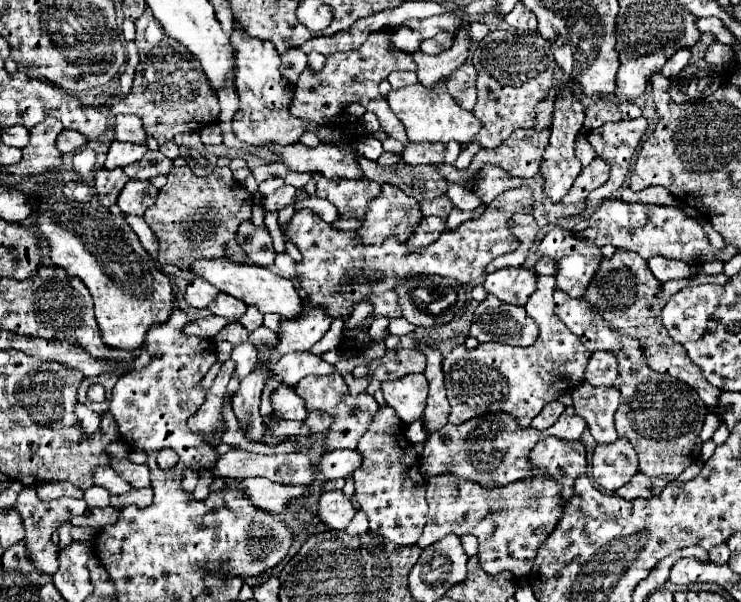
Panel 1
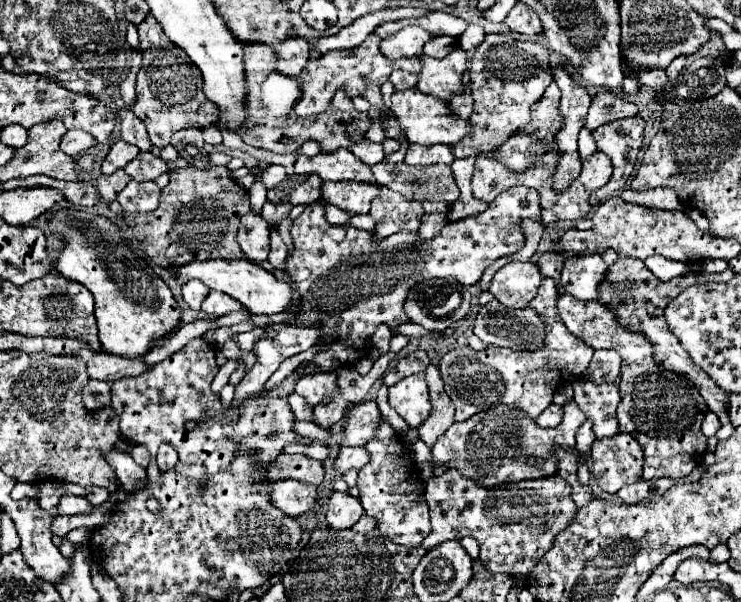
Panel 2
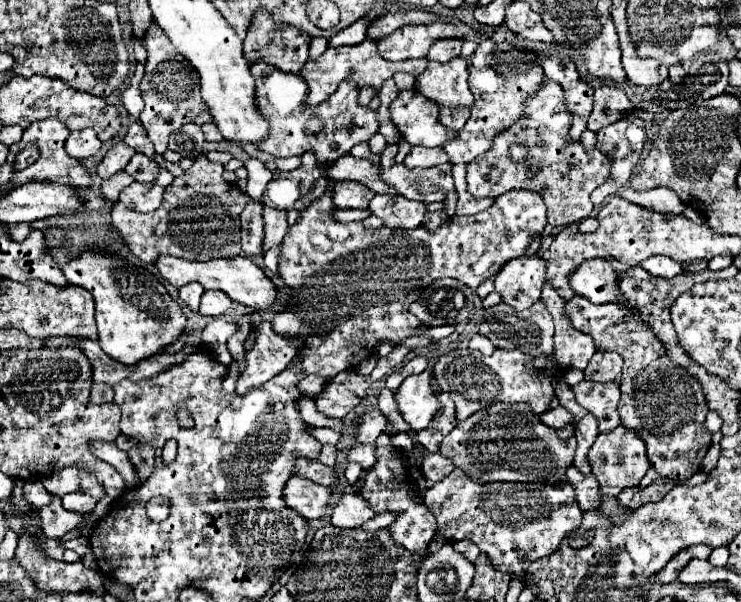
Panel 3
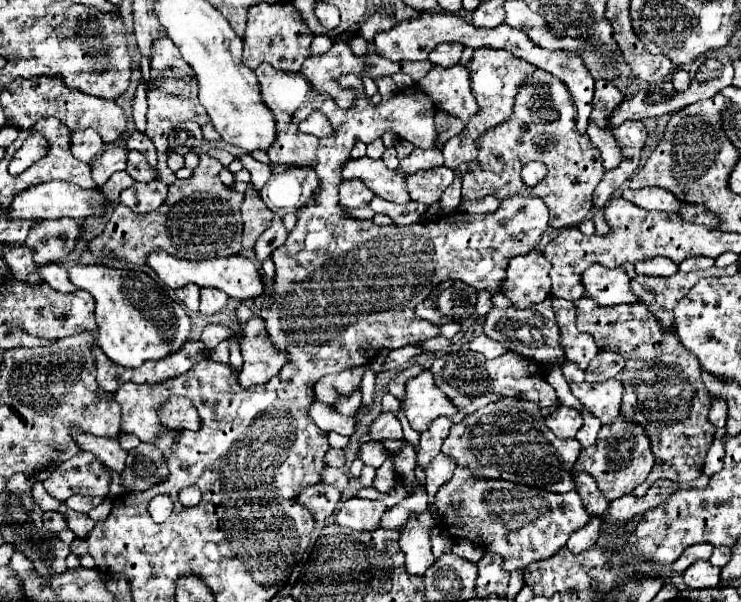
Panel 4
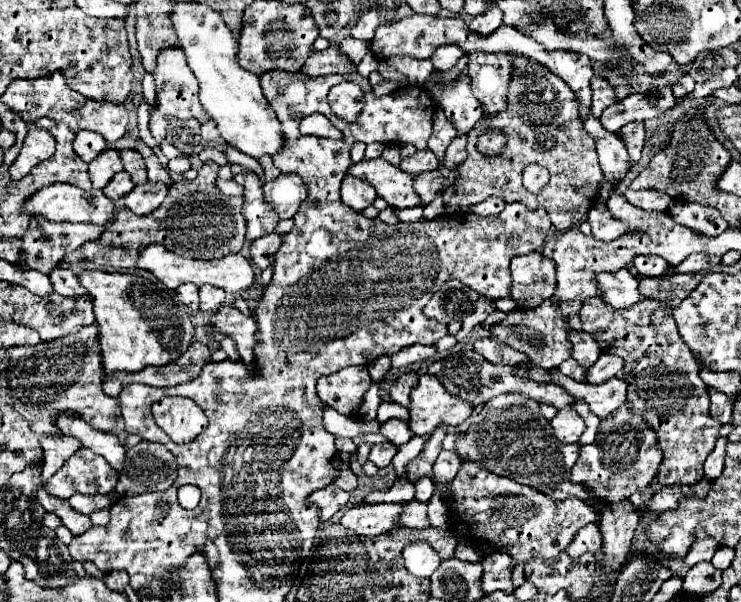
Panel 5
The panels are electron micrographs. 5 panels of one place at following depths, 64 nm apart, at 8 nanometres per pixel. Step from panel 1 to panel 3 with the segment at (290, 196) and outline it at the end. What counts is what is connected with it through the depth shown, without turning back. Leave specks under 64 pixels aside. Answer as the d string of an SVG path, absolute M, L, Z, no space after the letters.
M270 206L264 208L264 240L262 240L262 254L270 250L272 246L280 244L284 234L288 232L288 222L286 222L286 210L274 210Z

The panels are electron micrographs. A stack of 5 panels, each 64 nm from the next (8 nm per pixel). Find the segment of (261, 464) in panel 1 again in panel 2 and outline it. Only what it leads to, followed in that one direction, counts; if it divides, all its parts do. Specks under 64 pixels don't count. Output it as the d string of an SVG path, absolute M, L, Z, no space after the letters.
M284 454L274 462L274 466L270 466L268 476L273 481L294 478L294 480L302 480L318 486L324 480L324 468L318 460L312 460L304 454L294 454L294 456Z

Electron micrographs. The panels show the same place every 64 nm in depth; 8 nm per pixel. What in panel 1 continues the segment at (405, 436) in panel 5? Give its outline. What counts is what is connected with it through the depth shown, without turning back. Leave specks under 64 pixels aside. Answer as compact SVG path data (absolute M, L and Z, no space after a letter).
M338 373L308 375L294 387L294 390L301 398L306 400L308 412L322 410L322 412L328 412L328 414L334 416L334 422L330 426L330 434L326 436L326 444L328 444L330 450L334 450L334 448L356 448L358 440L370 428L370 422L374 420L374 414L378 410L374 396L370 396L366 392L356 396L356 398L350 396L342 376Z

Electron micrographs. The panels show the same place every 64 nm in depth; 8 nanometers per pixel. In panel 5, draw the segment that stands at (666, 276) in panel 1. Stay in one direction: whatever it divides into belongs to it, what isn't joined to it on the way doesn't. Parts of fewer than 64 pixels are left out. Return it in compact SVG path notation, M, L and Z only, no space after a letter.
M636 256L634 268L642 276L662 276L668 268L668 262L660 256Z

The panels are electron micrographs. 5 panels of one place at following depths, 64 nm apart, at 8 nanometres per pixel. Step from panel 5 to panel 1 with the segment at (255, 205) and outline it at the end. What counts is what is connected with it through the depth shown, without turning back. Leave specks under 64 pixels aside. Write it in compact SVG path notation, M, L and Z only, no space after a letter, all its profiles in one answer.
M252 220L242 222L236 234L238 244L246 252L246 256L252 260L256 266L272 266L274 264L274 248L272 248L272 238L266 228L258 228L252 224Z

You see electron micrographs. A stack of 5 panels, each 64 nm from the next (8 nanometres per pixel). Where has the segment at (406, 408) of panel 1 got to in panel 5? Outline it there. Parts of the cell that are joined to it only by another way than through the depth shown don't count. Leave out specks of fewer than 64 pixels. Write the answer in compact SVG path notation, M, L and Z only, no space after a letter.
M424 374L412 392L410 406L410 430L414 436L424 436L440 424L458 426L472 414L472 406L454 398L438 378Z

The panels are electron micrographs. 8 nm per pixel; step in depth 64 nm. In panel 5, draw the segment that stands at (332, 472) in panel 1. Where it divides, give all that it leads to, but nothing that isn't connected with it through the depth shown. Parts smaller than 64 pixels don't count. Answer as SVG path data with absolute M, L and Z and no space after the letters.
M376 444L374 448L372 448L372 452L370 452L370 462L374 462L378 468L386 468L386 466L390 466L390 462L392 462L392 458L394 458L394 454L398 452L398 446L394 446L394 444Z

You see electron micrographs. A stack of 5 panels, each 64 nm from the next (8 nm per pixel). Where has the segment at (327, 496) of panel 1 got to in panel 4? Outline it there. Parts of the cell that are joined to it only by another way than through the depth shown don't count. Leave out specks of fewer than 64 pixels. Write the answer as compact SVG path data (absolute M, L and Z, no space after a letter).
M350 498L336 514L336 524L352 528L356 532L374 532L376 528L380 528L380 518L386 510L388 506L384 502Z

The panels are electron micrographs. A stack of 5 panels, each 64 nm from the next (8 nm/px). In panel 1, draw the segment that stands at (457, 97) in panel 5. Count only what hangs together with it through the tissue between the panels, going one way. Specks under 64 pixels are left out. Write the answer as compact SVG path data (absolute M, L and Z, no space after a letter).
M464 22L454 38L454 46L434 58L426 58L422 52L412 54L416 66L418 66L418 80L422 86L432 88L438 82L446 82L456 68L460 68L466 62L468 56L468 22Z

